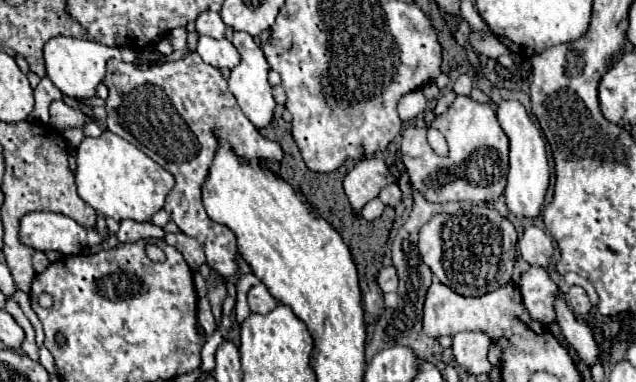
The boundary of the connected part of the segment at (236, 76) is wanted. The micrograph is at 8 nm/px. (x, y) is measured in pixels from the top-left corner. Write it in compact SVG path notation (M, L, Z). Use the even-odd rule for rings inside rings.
M237 31L233 35L233 41L231 41L239 55L241 55L241 63L237 67L231 69L231 77L229 77L229 91L235 95L241 111L247 115L247 119L257 127L257 129L265 129L267 125L271 125L273 121L273 115L275 115L275 99L271 95L271 85L267 81L267 71L269 71L269 65L265 61L265 55L263 51L259 49L259 45L253 41L253 37L249 33L243 33L243 31Z

